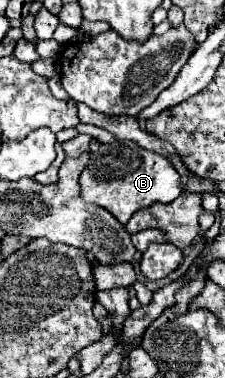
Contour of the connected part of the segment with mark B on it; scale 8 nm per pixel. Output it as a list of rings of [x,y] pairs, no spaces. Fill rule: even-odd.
[[[134,141],[100,145],[96,153],[90,153],[90,159],[80,175],[80,187],[84,201],[108,209],[122,225],[126,225],[136,211],[154,203],[170,203],[182,193],[180,175],[170,159],[138,147]]]

